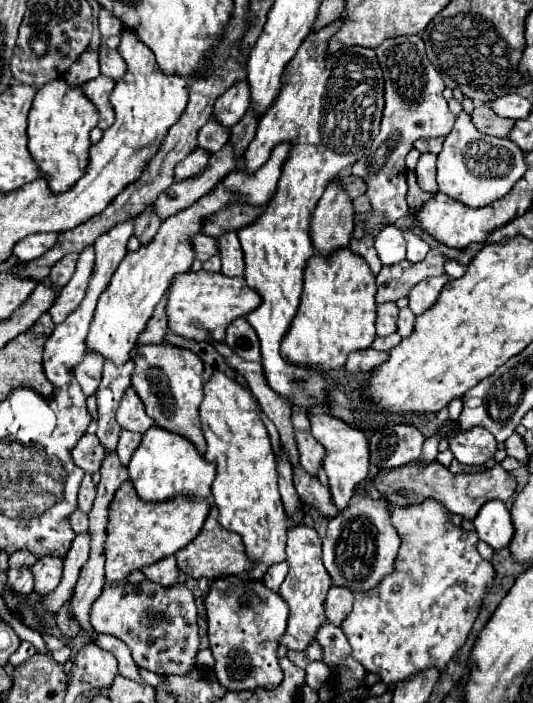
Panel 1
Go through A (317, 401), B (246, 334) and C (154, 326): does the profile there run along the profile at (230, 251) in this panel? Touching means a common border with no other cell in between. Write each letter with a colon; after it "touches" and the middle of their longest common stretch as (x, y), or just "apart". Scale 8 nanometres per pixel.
A: touches (242, 252)
B: apart
C: apart

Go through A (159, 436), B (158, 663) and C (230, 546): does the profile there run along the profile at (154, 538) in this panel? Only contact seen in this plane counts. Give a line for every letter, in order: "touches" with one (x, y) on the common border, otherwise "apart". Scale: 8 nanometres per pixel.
A: touches (164, 501)
B: touches (115, 583)
C: touches (198, 531)

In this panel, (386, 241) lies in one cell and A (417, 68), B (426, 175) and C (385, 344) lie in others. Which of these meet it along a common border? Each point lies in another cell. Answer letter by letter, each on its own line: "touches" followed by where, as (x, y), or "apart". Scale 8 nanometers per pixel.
A: touches (374, 245)
B: apart
C: apart

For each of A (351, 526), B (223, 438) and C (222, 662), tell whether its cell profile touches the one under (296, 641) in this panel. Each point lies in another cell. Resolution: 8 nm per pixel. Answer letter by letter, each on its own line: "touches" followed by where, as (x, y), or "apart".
A: touches (323, 564)
B: touches (285, 542)
C: touches (287, 616)

